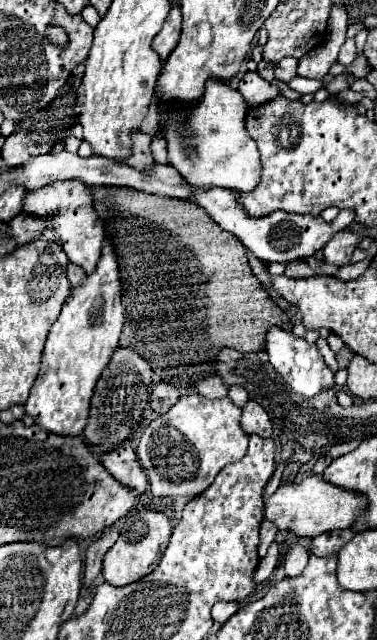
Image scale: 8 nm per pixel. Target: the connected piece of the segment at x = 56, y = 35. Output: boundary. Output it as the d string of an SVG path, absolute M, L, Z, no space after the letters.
M49 26L45 36L49 38L49 42L53 42L57 46L67 46L69 44L69 36L65 34L65 28L61 28L61 26Z

